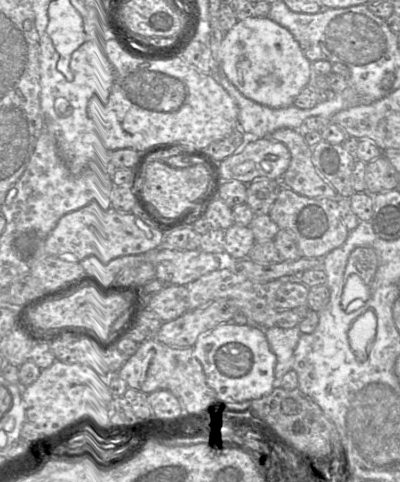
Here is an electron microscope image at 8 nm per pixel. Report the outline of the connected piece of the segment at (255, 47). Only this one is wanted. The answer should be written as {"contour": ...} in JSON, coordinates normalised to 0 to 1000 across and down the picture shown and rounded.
{"contour":[[[670,35],[595,44],[563,68],[543,104],[543,135],[618,203],[678,224],[733,218],[775,166],[778,129],[715,58]]]}

